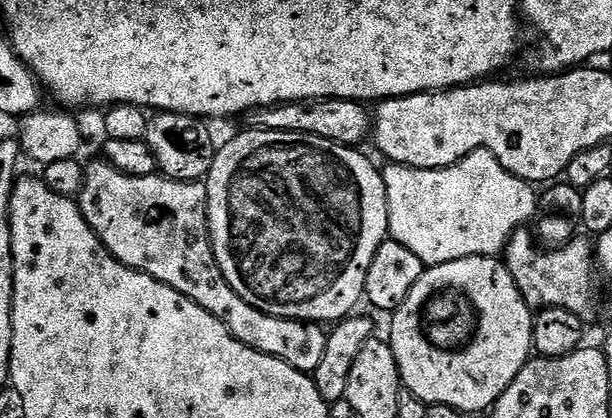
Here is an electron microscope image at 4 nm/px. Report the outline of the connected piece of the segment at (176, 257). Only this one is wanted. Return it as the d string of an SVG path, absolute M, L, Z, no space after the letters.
M98 162L86 164L83 189L77 196L77 202L85 221L94 229L114 259L135 271L142 271L144 275L151 275L154 279L161 277L161 283L177 289L177 293L201 305L201 309L217 317L217 321L221 321L221 325L229 329L231 336L249 349L285 361L298 371L315 372L317 365L321 365L321 356L325 354L328 332L317 323L267 315L261 309L249 305L249 301L242 299L229 285L229 281L225 281L217 265L215 251L211 248L211 229L207 222L206 182L182 183L158 173L145 177L120 175L112 163Z

